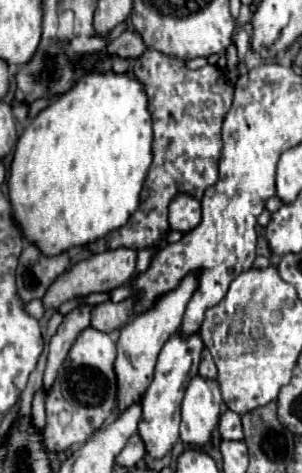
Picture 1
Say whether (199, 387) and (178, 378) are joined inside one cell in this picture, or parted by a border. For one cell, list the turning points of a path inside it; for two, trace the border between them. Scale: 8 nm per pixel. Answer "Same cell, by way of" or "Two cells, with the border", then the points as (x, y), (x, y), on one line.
Two cells, with the border (180, 440), (179, 428), (182, 399), (190, 381), (199, 374)

